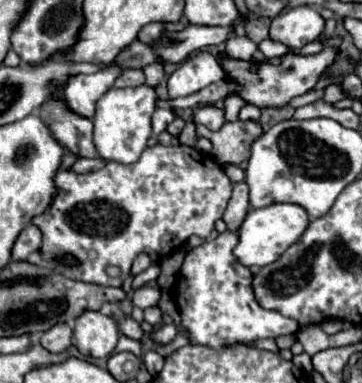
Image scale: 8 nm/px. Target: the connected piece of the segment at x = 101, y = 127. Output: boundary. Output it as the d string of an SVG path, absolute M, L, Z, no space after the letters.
M150 86L138 88L110 88L96 104L94 122L94 146L98 156L104 160L114 160L118 164L134 164L152 134L150 116L156 108L156 92Z

